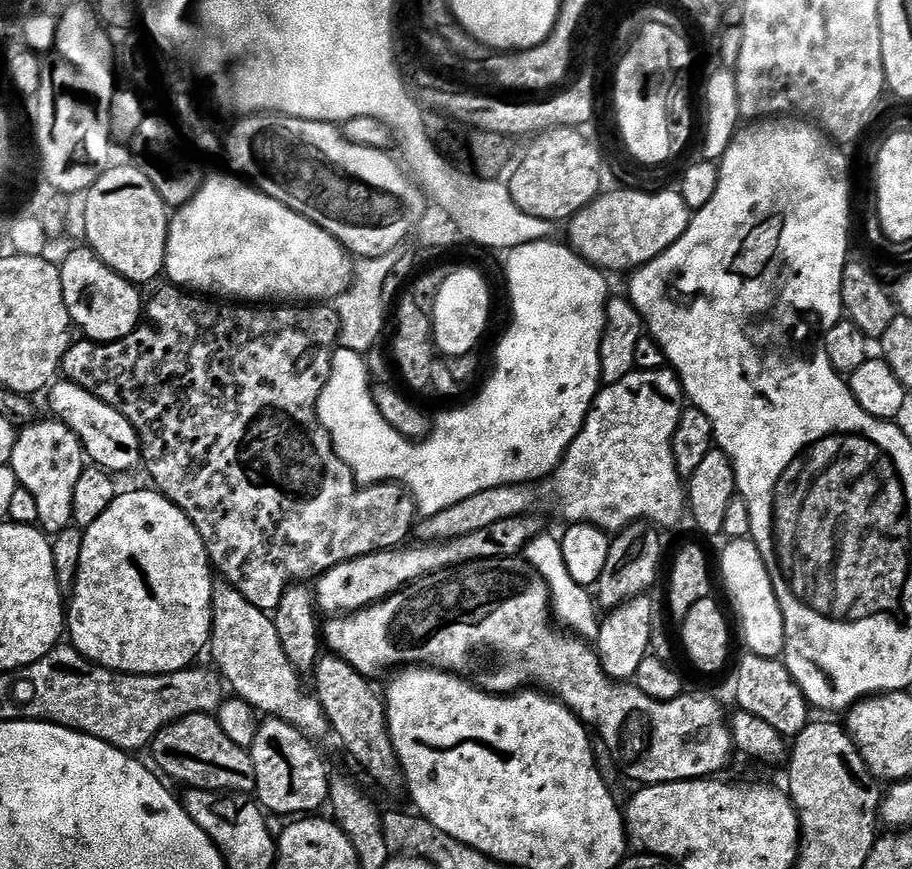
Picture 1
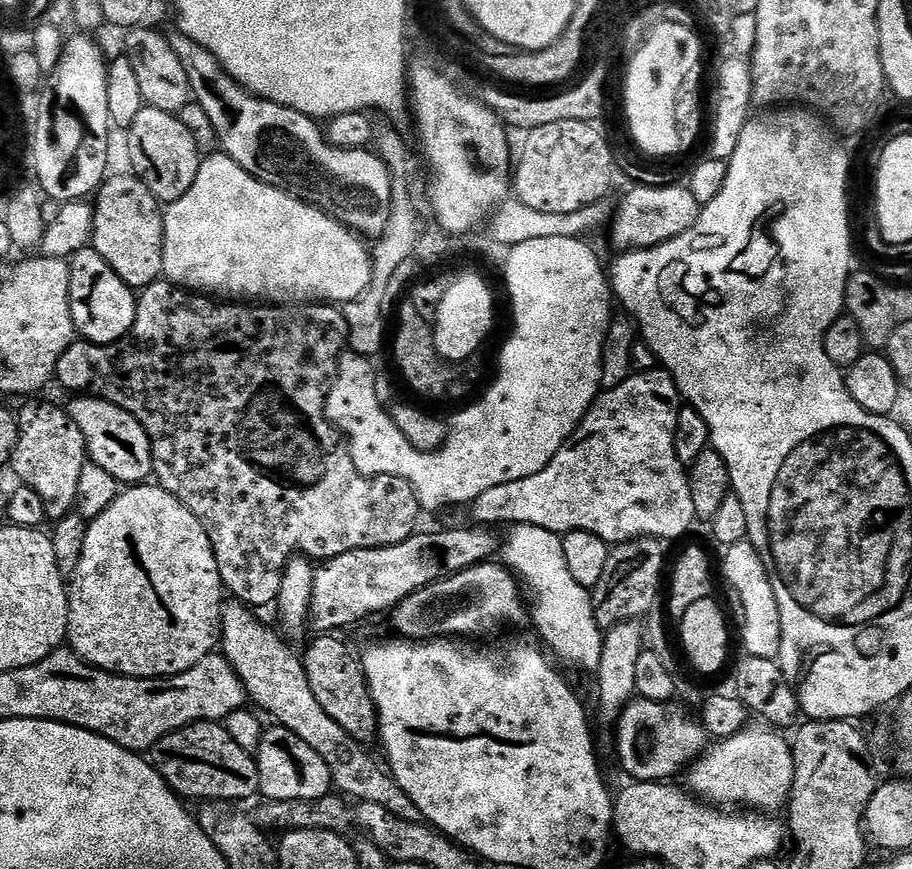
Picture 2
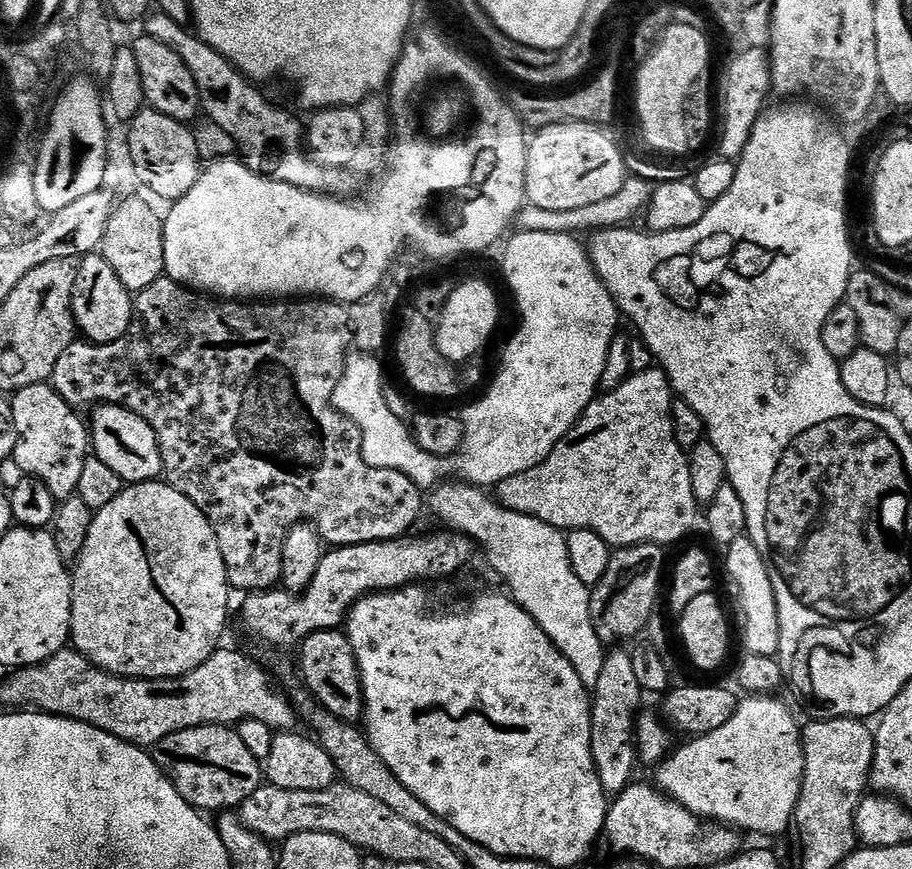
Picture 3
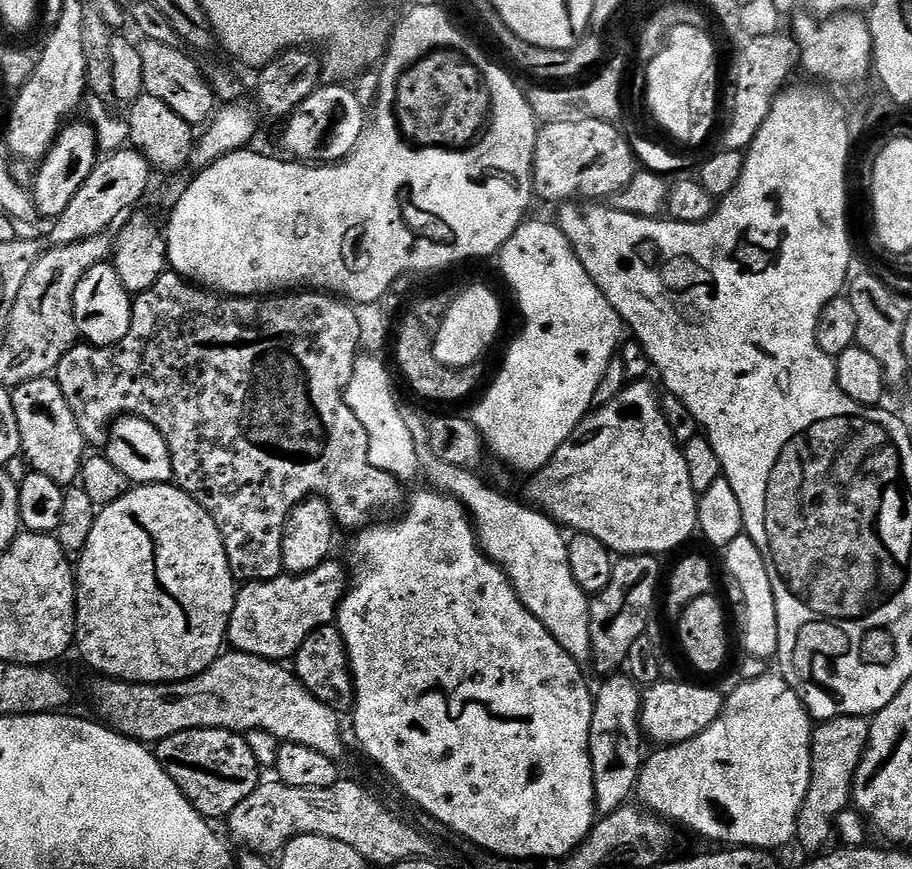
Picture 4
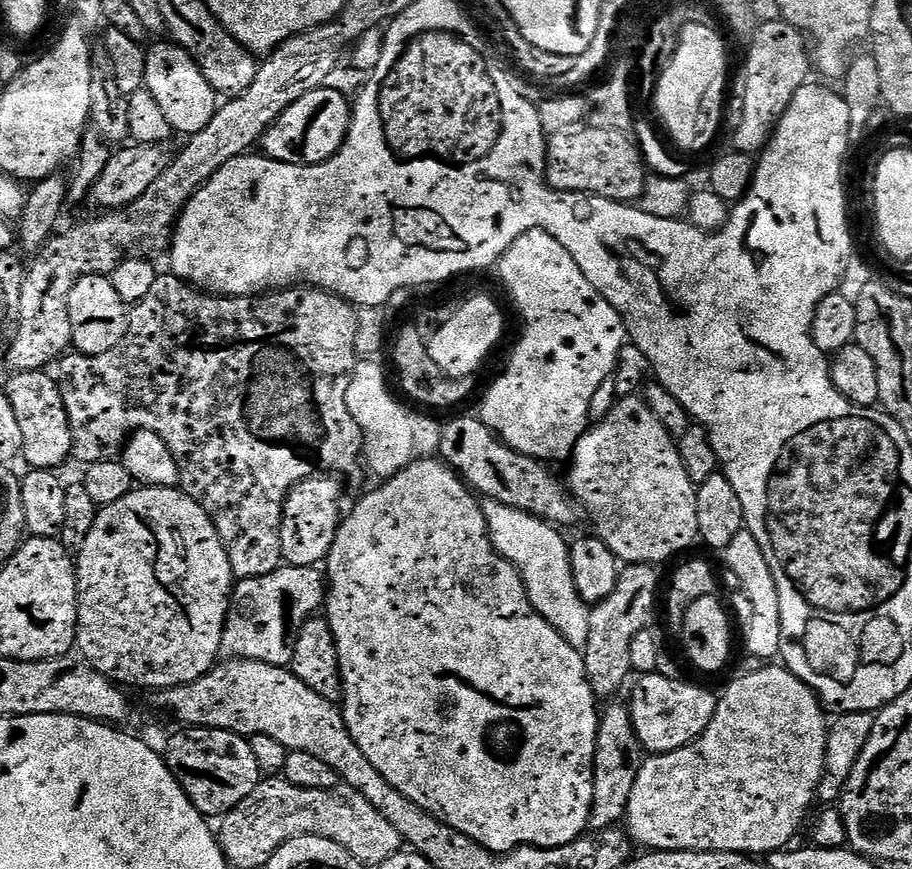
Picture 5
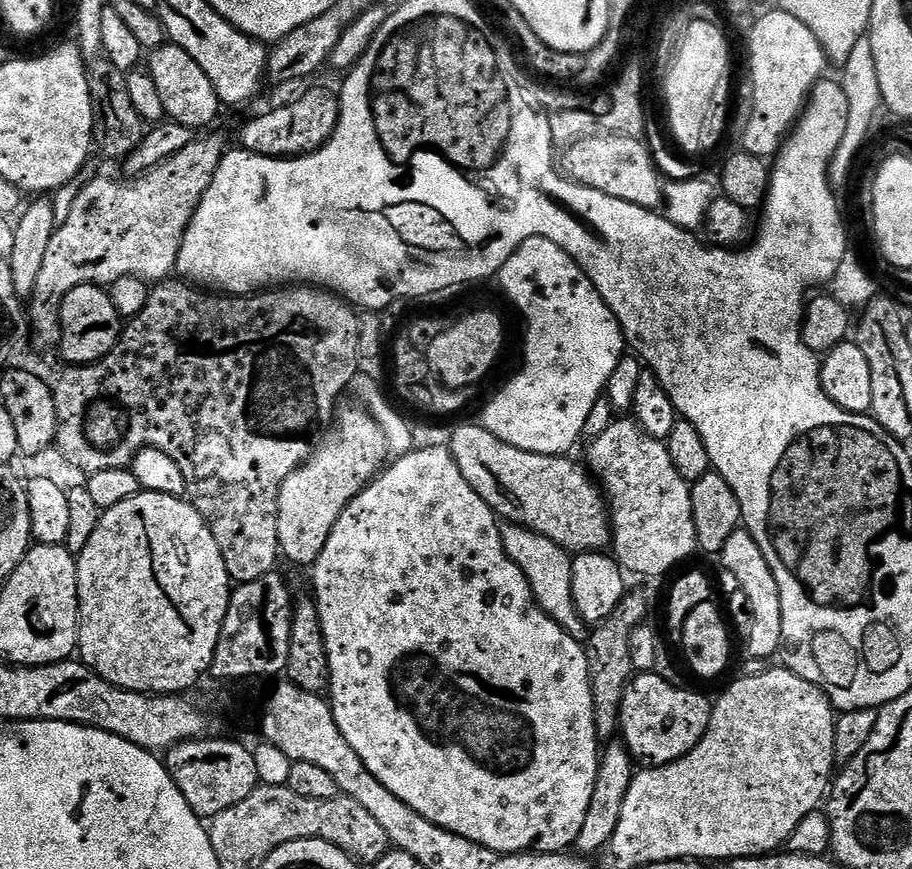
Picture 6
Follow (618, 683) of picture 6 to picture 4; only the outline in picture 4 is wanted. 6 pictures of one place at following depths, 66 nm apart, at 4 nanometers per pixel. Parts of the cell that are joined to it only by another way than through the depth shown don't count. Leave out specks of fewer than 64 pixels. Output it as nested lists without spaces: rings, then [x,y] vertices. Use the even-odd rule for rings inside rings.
[[[626,556],[612,566],[606,590],[595,593],[589,606],[591,666],[596,667],[600,678],[615,676],[627,665],[630,648],[638,638],[649,631],[652,611],[656,608],[656,591],[661,591],[661,561],[654,556]]]

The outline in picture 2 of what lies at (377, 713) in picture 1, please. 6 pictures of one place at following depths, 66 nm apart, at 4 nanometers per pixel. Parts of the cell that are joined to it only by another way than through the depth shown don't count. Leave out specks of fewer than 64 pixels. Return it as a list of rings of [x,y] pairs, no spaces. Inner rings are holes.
[[[320,634],[320,637],[302,652],[306,678],[310,682],[310,690],[314,690],[314,698],[322,705],[322,710],[346,730],[346,734],[361,742],[375,741],[378,736],[378,717],[376,703],[372,700],[372,691],[368,689],[368,681],[361,661],[352,657],[352,652],[339,640],[336,634]]]

